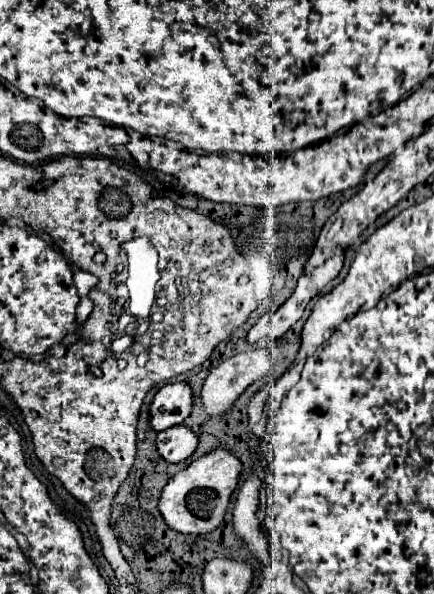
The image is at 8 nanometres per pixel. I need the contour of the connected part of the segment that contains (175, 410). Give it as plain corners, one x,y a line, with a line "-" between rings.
188,382
166,384
150,406
150,424
156,432
182,424
192,412
192,388

